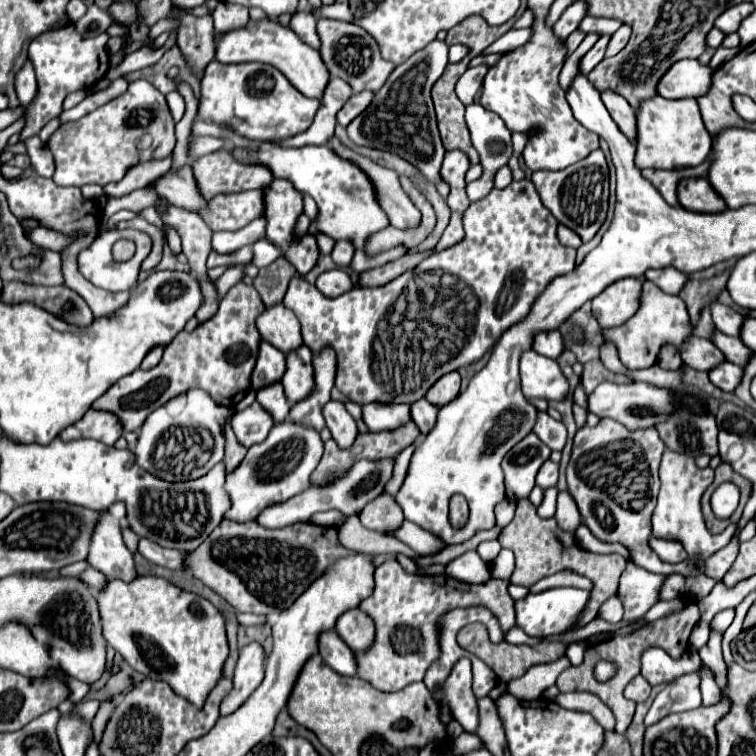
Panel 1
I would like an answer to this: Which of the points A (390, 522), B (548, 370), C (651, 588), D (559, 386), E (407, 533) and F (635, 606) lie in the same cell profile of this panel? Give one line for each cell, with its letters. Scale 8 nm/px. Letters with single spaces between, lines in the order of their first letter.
A
B D
C F
E

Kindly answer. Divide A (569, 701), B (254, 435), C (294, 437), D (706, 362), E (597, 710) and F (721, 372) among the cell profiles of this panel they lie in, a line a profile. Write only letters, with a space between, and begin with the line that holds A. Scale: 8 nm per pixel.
A E
B
C
D
F

